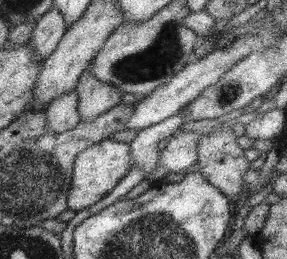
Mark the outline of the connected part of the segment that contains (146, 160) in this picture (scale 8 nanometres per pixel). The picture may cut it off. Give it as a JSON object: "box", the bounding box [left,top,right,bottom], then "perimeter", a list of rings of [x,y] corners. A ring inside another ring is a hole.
{"box":[128,110,186,177],"perimeter":[[[181,110],[174,116],[169,116],[151,127],[138,131],[135,138],[128,143],[130,166],[140,169],[145,177],[153,174],[158,160],[157,143],[171,135],[173,131],[177,131],[184,122],[186,122],[186,117]]]}

